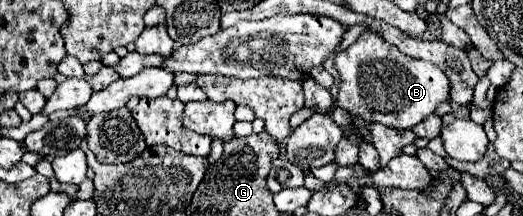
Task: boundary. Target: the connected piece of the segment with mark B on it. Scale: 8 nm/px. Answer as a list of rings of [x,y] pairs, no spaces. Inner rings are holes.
[[[368,31],[361,34],[349,49],[335,55],[335,67],[341,75],[337,105],[349,111],[351,117],[361,117],[365,123],[381,123],[393,129],[411,129],[427,115],[431,115],[441,101],[449,99],[449,79],[445,77],[445,73],[441,73],[437,65],[421,59],[411,59]]]

